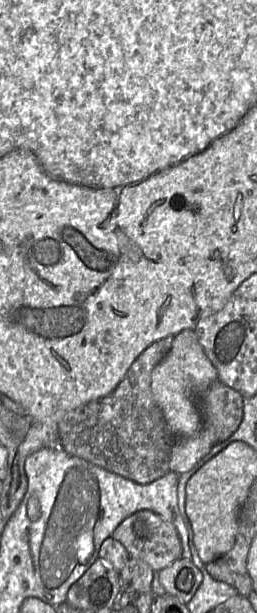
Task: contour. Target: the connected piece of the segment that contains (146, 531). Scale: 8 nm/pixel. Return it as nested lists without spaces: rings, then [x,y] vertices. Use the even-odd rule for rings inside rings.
[[[140,510],[127,517],[114,530],[112,536],[125,546],[130,557],[144,561],[156,572],[183,557],[183,548],[176,527],[151,510]]]

